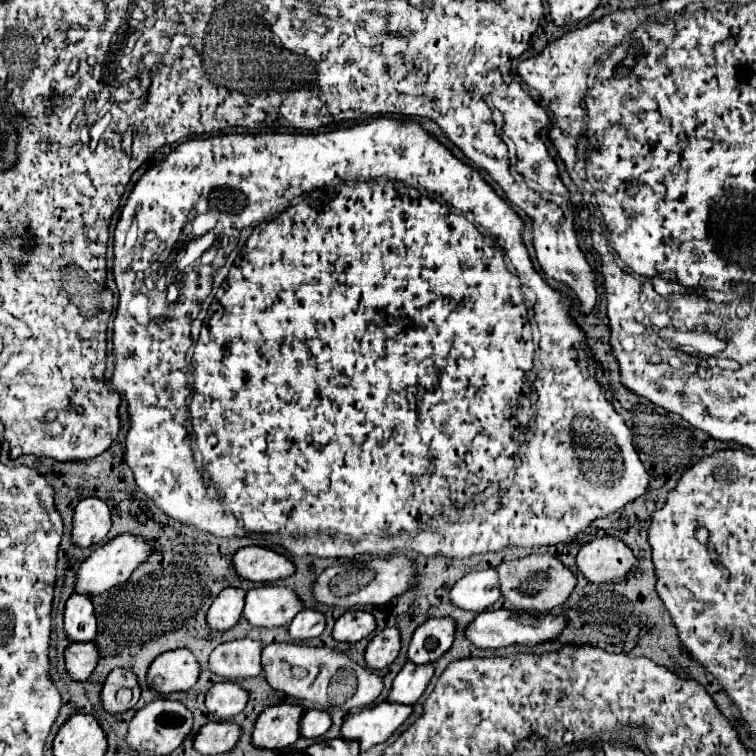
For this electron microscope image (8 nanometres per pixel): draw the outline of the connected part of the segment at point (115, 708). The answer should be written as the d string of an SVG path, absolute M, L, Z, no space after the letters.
M114 669L102 687L102 703L108 713L122 713L132 709L138 697L138 677L130 669Z

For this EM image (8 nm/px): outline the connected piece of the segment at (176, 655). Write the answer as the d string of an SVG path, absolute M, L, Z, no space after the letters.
M172 649L154 659L148 669L150 687L160 693L188 691L200 677L200 663L190 649Z

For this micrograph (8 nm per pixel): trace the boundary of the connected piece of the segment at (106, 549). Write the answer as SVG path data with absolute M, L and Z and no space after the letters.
M120 533L108 543L100 545L78 569L76 575L76 593L86 593L86 595L96 595L112 589L114 585L120 585L128 581L128 577L152 555L154 547L148 539L142 539L132 533Z

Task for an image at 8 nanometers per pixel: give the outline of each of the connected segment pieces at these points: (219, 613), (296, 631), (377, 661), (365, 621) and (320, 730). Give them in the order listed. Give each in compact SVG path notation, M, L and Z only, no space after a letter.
M226 587L212 603L208 611L208 625L214 631L228 631L242 617L246 591L236 587Z
M304 609L290 623L290 637L292 641L308 641L318 637L324 631L324 627L326 627L324 613L316 609Z
M386 627L378 631L368 649L366 649L366 665L372 669L386 669L396 657L402 647L398 627Z
M352 609L352 611L346 611L342 617L338 617L334 625L334 639L356 643L368 637L374 629L376 629L376 619L372 613Z
M310 709L304 713L300 721L300 735L302 737L320 737L324 735L332 725L332 717L326 711Z

